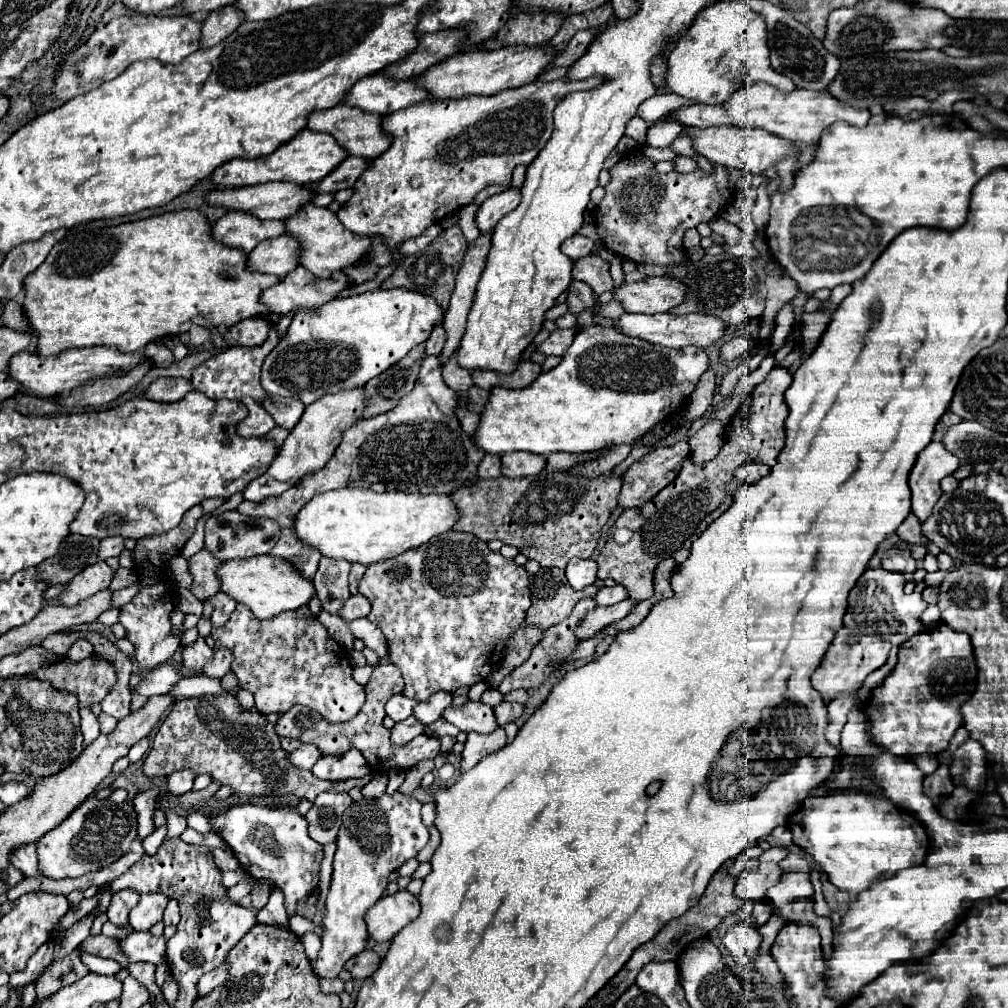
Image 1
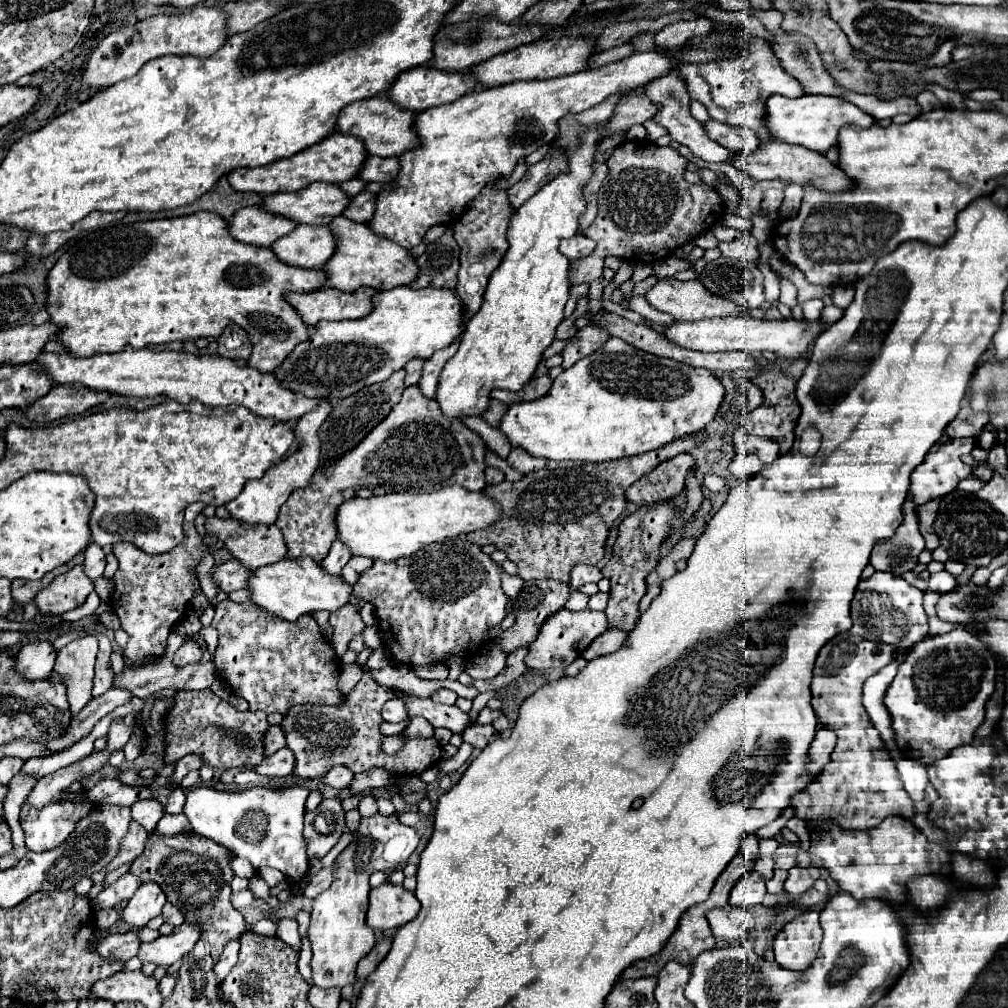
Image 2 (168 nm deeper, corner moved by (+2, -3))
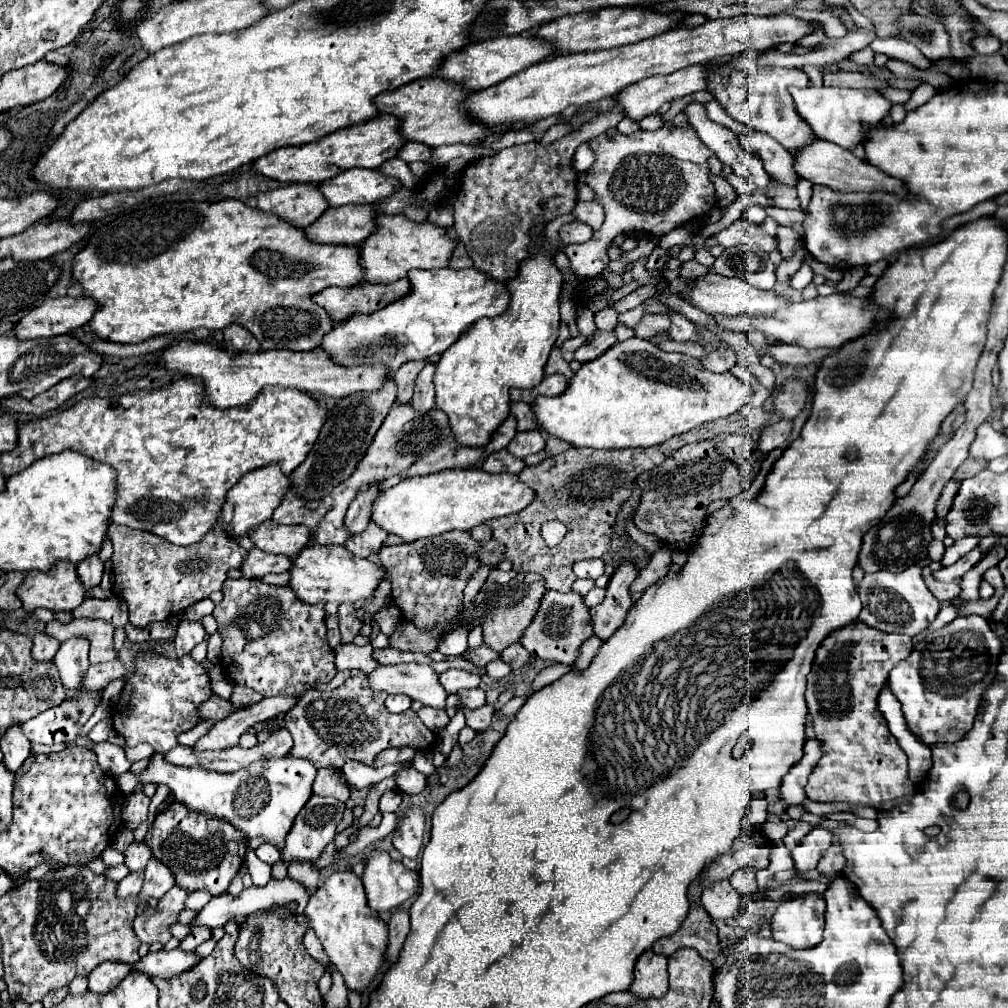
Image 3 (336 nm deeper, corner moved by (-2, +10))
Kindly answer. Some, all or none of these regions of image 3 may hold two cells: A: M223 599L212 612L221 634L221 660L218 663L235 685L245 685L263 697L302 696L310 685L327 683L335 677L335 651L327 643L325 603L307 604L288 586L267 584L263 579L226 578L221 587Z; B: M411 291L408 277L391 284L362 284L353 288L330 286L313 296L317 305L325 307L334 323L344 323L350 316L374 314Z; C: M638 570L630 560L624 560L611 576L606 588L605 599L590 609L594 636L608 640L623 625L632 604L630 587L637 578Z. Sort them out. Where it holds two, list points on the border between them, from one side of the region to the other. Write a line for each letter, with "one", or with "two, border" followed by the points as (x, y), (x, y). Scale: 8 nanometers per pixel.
A: one
B: one
C: one

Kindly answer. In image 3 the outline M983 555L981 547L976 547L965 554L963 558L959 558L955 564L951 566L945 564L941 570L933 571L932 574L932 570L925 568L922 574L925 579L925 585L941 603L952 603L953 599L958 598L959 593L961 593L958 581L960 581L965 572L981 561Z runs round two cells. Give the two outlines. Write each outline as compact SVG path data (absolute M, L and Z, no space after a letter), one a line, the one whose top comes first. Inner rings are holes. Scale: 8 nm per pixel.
M976 547L971 550L971 552L965 554L963 558L959 558L955 564L948 566L948 564L945 564L941 570L933 571L933 576L935 579L951 583L960 581L960 578L963 577L963 574L970 570L970 568L973 568L975 564L978 564L979 561L983 558L983 551L981 547Z
M923 570L923 578L925 579L925 585L929 588L929 591L933 593L933 596L937 597L937 600L940 600L941 603L952 603L953 599L959 597L961 593L961 587L959 583L951 582L941 582L931 574L932 570Z

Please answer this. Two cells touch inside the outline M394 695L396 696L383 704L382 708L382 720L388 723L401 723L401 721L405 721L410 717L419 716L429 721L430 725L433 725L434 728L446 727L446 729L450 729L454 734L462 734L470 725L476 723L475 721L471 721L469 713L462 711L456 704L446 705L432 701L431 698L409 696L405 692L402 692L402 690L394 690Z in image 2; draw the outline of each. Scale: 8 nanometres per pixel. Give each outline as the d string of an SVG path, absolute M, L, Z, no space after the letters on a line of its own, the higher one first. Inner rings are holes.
M394 690L394 695L408 704L410 717L419 716L425 718L434 728L446 727L454 734L462 734L470 725L476 723L471 721L469 713L462 711L456 704L446 705L432 701L431 698L409 696L402 690Z
M397 696L389 699L382 708L382 720L388 723L401 723L409 719L408 704Z

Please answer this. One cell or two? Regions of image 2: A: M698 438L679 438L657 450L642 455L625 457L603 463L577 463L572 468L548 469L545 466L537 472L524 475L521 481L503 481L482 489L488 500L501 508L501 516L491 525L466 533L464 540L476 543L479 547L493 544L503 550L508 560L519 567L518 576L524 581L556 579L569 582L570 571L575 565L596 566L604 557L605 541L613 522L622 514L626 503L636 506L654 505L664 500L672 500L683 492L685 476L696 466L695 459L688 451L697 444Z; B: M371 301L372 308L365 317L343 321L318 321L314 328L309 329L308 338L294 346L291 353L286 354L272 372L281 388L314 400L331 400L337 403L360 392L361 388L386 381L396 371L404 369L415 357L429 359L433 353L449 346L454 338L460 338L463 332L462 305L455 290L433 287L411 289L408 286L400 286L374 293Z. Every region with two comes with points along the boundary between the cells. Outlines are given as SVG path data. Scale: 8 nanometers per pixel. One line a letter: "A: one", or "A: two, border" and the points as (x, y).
A: two, border (687, 452), (680, 452), (662, 460), (635, 480), (623, 493), (624, 498), (628, 501)
B: one

